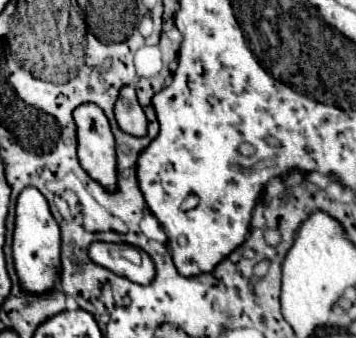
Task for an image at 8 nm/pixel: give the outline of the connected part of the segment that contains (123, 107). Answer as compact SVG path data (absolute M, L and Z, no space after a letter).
M123 86L115 104L115 118L123 132L131 136L145 136L147 134L147 118L143 108L137 102L135 88Z

